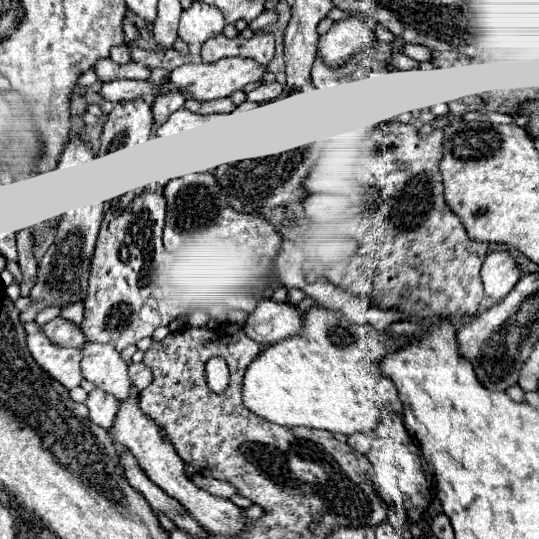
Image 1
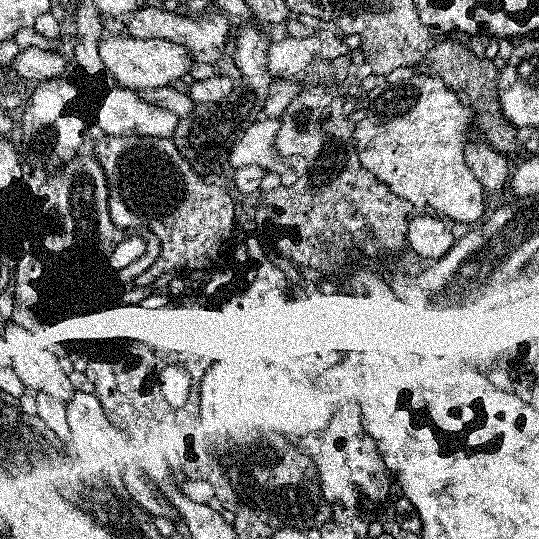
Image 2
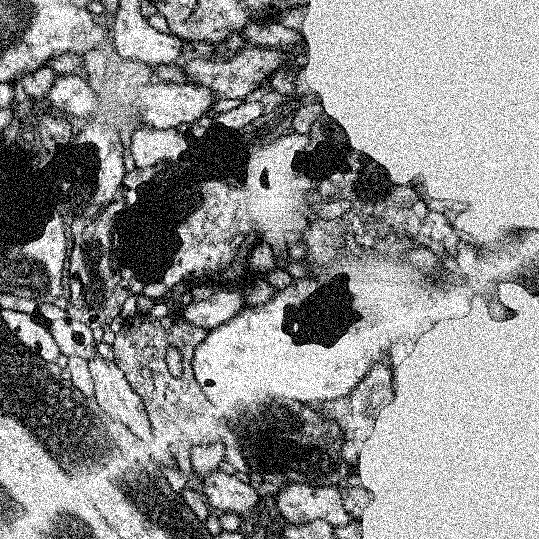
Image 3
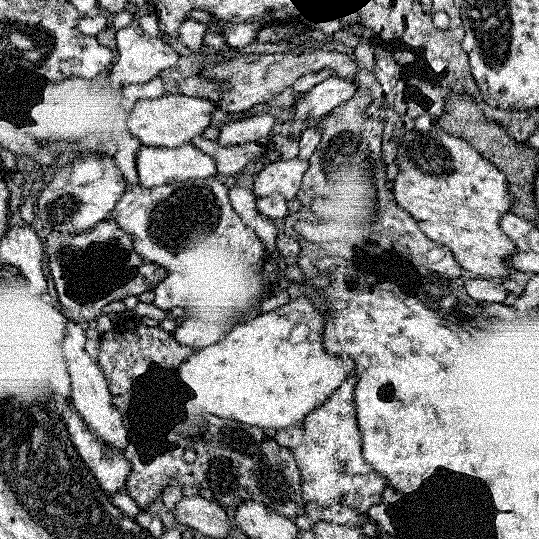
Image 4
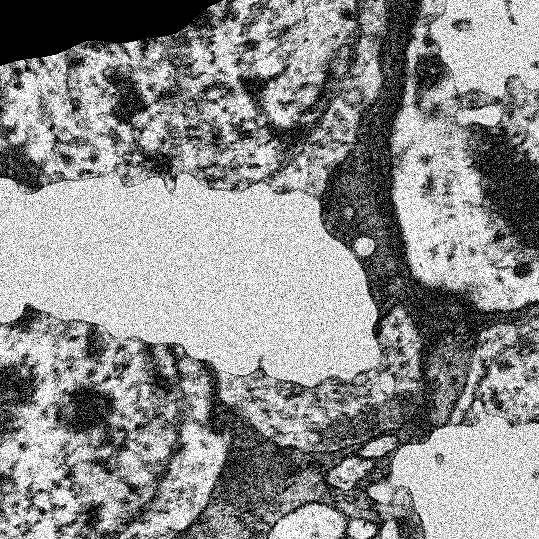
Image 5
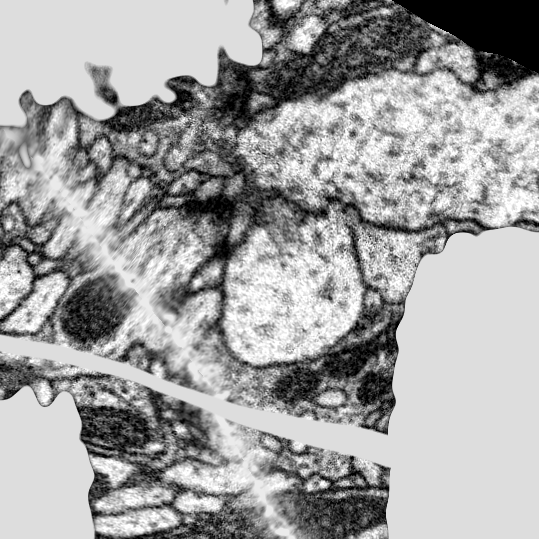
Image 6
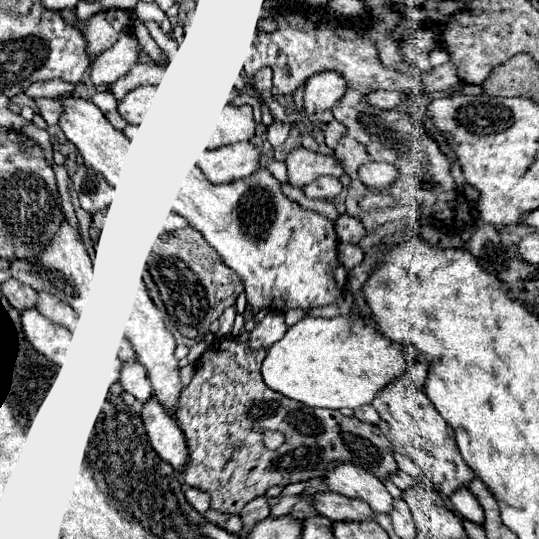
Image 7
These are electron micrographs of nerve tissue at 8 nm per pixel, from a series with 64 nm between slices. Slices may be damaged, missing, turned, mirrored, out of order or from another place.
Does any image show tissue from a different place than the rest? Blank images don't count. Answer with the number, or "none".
5

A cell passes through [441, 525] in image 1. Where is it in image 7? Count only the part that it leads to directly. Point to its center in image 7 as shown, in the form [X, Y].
[467, 506]

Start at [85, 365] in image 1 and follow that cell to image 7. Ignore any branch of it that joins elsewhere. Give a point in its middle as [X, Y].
[59, 312]

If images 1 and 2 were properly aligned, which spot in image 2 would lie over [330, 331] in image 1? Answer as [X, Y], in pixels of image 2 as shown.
[281, 287]

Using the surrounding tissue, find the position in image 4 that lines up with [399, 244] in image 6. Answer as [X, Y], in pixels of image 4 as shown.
[349, 449]

